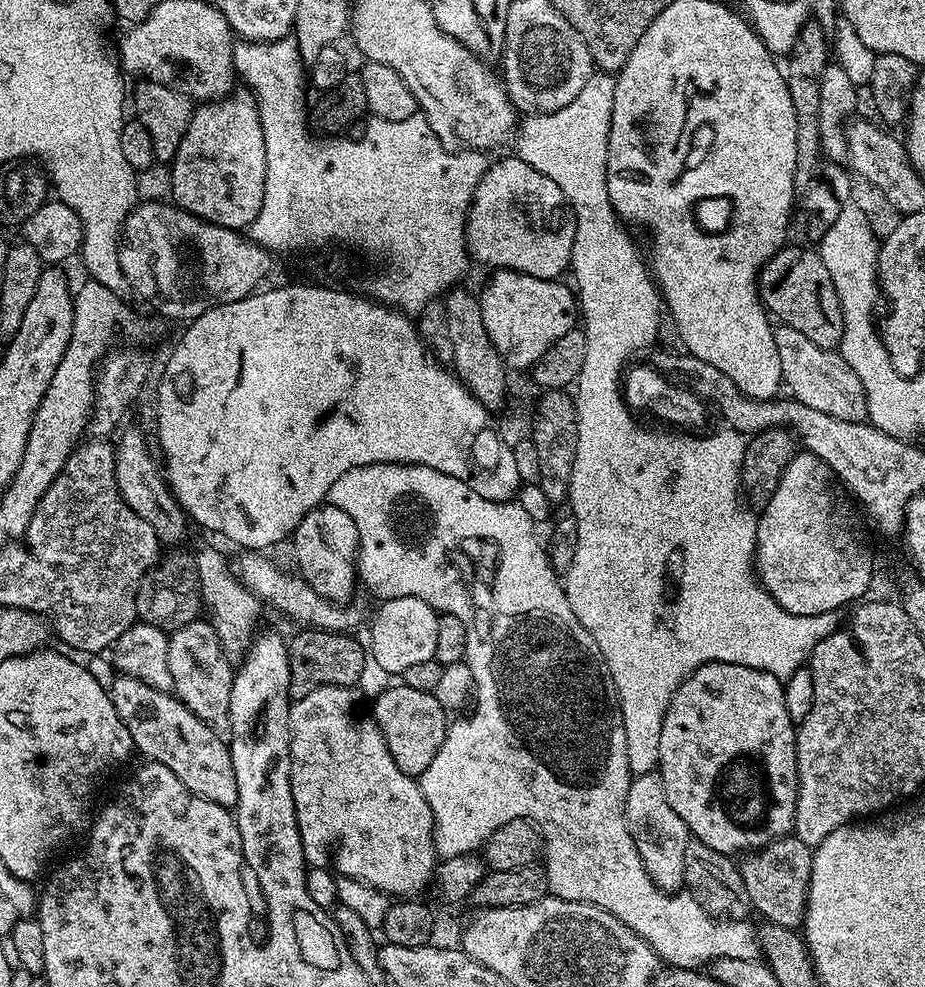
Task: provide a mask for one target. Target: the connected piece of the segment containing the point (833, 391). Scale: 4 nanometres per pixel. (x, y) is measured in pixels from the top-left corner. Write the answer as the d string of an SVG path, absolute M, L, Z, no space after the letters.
M780 324L774 331L774 346L778 346L778 358L782 362L782 384L785 389L789 388L791 399L802 402L814 410L822 410L822 414L830 414L830 418L842 418L843 420L863 421L868 414L866 396L862 390L862 384L858 374L846 366L846 362L840 356L839 351L814 346L806 334L801 334L790 326Z

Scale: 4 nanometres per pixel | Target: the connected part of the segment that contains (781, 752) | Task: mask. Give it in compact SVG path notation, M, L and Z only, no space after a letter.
M717 660L700 665L698 670L694 670L681 682L676 693L670 698L670 706L664 712L662 738L658 742L658 775L666 790L666 802L670 802L670 810L674 810L674 814L678 814L682 822L686 822L689 833L695 839L710 846L710 850L718 850L723 856L735 857L736 852L747 854L765 848L770 841L777 840L779 836L789 835L792 832L796 809L796 729L797 725L790 718L790 714L786 714L783 683L774 674Z

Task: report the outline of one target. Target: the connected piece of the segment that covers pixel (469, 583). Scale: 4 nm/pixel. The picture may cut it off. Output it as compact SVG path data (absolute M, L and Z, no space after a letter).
M371 464L354 470L346 470L334 486L330 486L327 503L338 510L346 510L350 518L354 518L354 526L358 526L361 545L376 544L376 580L384 584L384 600L394 598L422 598L437 613L449 612L462 622L466 622L466 654L464 660L470 666L472 687L474 689L474 705L472 716L465 720L453 719L448 725L448 733L434 754L434 762L426 766L424 773L418 778L418 783L426 802L432 811L434 831L432 841L436 843L436 855L466 856L483 849L485 842L502 826L505 820L531 820L540 829L542 836L542 867L548 877L548 891L553 896L563 900L573 900L583 904L593 904L618 918L634 934L638 934L649 946L656 951L657 957L662 958L665 965L673 968L695 968L711 963L718 958L750 958L757 959L761 955L761 943L757 929L748 925L747 919L718 920L710 913L704 912L702 906L687 890L677 890L673 893L662 892L652 883L650 874L642 866L642 858L634 846L634 838L630 838L630 830L626 826L624 807L626 794L632 785L632 771L628 765L626 754L626 730L622 726L622 714L616 702L616 691L608 675L608 669L600 659L600 651L594 638L574 618L574 610L570 610L568 599L564 593L564 585L558 579L558 573L548 560L545 545L536 537L537 525L533 524L530 514L522 510L515 502L499 504L490 498L482 498L482 494L474 494L466 482L454 478L450 474L442 474L430 466L421 464Z

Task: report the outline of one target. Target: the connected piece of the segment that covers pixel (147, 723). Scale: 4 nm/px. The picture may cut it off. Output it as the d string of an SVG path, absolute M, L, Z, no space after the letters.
M123 674L117 675L110 695L114 702L114 710L118 710L118 718L122 718L126 730L130 730L132 747L137 753L141 752L144 758L153 764L161 764L174 770L182 786L186 786L194 794L223 808L235 809L238 802L238 782L235 781L235 770L231 764L231 750L225 737L220 737L212 729L215 727L209 721L196 717L182 701L176 699L172 692L159 692L146 686L146 682L138 682L138 678L130 678Z

